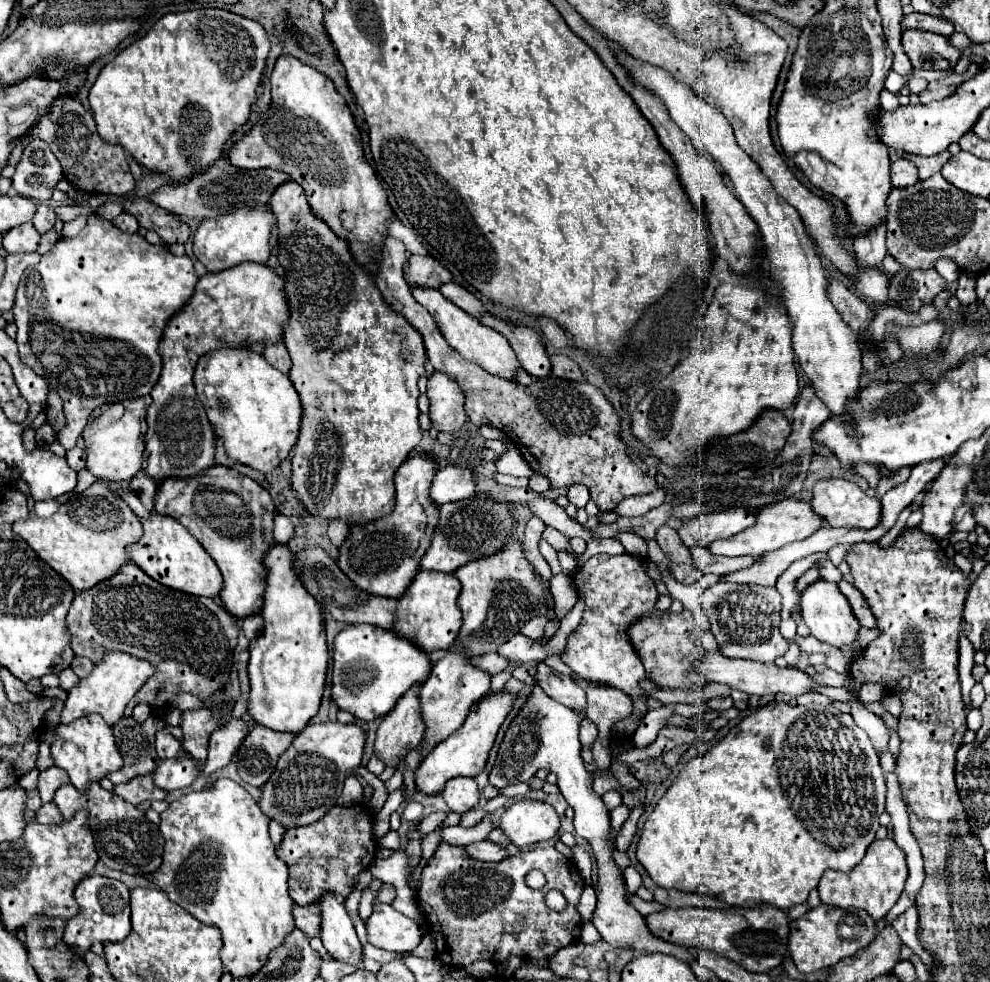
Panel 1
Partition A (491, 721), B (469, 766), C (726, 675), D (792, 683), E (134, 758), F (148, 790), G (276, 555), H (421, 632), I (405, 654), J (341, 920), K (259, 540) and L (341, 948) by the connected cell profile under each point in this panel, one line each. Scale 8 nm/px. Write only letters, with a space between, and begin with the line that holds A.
A B
C D
E
F
G
H
I
J L
K

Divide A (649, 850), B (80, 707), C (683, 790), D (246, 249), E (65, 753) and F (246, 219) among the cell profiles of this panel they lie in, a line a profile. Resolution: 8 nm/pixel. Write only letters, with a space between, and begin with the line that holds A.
A C
B
D F
E

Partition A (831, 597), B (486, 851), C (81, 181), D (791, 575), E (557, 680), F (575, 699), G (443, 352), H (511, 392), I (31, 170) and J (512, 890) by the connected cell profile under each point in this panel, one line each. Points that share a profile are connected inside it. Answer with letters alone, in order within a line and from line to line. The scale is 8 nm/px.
A
B
C
D
E F
G H
I
J

